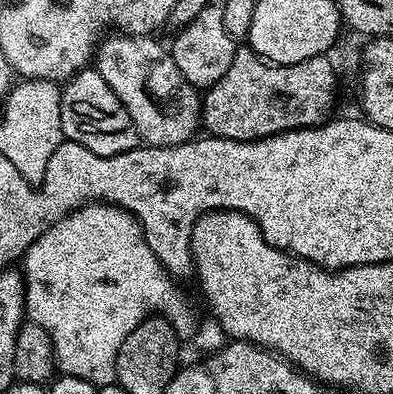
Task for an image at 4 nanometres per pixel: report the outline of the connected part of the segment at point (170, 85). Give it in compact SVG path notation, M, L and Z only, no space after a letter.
M108 36L100 44L93 58L93 65L99 70L101 79L105 79L109 87L113 87L113 95L121 99L125 111L129 111L129 119L133 119L133 127L137 127L140 138L149 145L180 145L192 140L201 129L200 90L190 85L181 71L177 71L177 63L173 63L170 52L161 42L154 41L154 36L114 36Z

